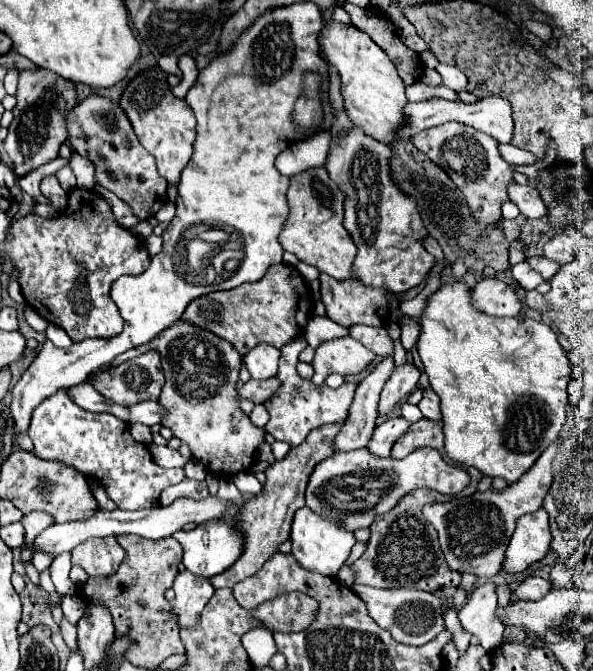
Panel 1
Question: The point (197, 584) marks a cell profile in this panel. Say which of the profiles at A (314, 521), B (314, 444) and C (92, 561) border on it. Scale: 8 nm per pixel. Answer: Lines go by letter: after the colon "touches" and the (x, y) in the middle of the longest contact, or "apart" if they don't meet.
A: apart
B: touches (212, 584)
C: apart

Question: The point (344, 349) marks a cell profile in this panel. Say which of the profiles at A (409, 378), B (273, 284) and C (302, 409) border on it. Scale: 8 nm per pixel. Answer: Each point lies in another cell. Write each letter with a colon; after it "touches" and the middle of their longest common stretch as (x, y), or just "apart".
A: apart
B: apart
C: touches (317, 384)

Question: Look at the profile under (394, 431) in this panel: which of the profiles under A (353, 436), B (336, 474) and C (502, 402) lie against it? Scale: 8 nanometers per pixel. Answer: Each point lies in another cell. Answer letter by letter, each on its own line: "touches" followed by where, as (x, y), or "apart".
A: touches (372, 432)
B: touches (375, 455)
C: apart

